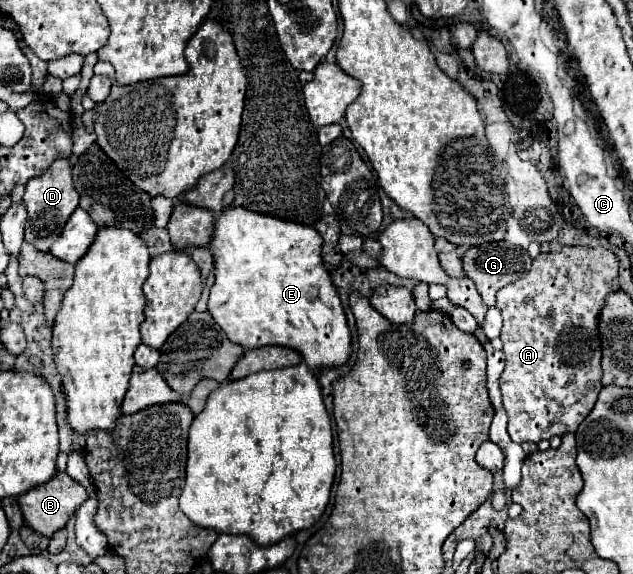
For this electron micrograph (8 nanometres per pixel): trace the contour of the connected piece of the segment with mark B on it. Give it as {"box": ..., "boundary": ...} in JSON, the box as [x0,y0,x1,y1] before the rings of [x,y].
{"box":[18,473,88,537],"boundary":[[[56,473],[48,483],[44,485],[38,485],[30,491],[26,491],[24,495],[18,497],[18,505],[20,505],[20,511],[24,515],[24,521],[40,535],[44,537],[52,537],[52,533],[56,533],[58,529],[62,529],[68,519],[72,517],[72,513],[86,501],[88,493],[86,489],[76,483],[70,475],[66,473]]]}

